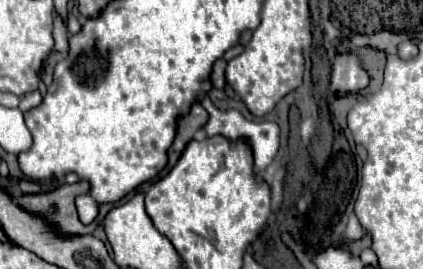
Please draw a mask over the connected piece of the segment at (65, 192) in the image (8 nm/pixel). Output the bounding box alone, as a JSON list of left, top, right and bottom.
[18,181,96,235]

